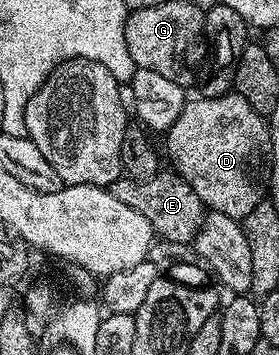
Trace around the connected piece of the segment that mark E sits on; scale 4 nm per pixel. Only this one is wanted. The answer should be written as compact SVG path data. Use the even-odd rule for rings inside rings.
M170 170L159 171L157 176L147 180L131 180L129 178L119 178L108 186L108 190L124 206L132 206L154 227L155 233L163 240L171 240L174 243L189 245L202 226L202 220L208 211L202 199L184 182L181 176Z

